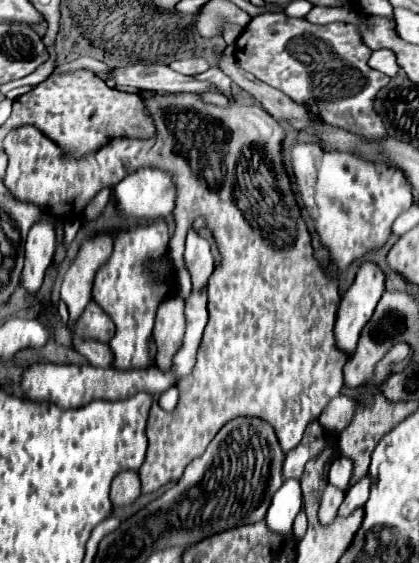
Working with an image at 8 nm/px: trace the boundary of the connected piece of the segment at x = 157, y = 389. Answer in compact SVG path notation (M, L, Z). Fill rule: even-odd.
M207 290L191 292L189 298L185 298L185 338L181 344L181 350L173 356L171 370L163 372L159 368L143 368L143 370L115 370L115 368L93 368L93 366L57 366L57 364L33 364L23 374L23 390L33 400L49 400L65 410L81 408L93 400L127 400L137 392L149 392L151 396L161 396L167 388L177 386L177 382L191 374L191 368L195 366L195 354L201 344L203 330L207 326Z

